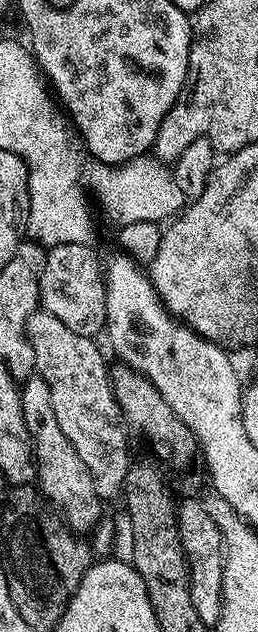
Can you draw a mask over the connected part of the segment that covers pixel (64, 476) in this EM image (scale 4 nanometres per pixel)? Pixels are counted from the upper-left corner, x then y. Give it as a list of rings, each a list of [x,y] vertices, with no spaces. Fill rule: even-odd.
[[[35,373],[21,384],[20,390],[24,421],[28,425],[30,440],[34,446],[37,486],[43,496],[57,508],[71,531],[75,533],[93,532],[102,519],[100,517],[104,503],[96,493],[96,485],[92,481],[92,473],[88,465],[80,461],[80,453],[72,449],[72,441],[64,437],[60,424],[56,421],[56,409],[52,409],[52,389],[48,389],[48,381],[44,381]]]

